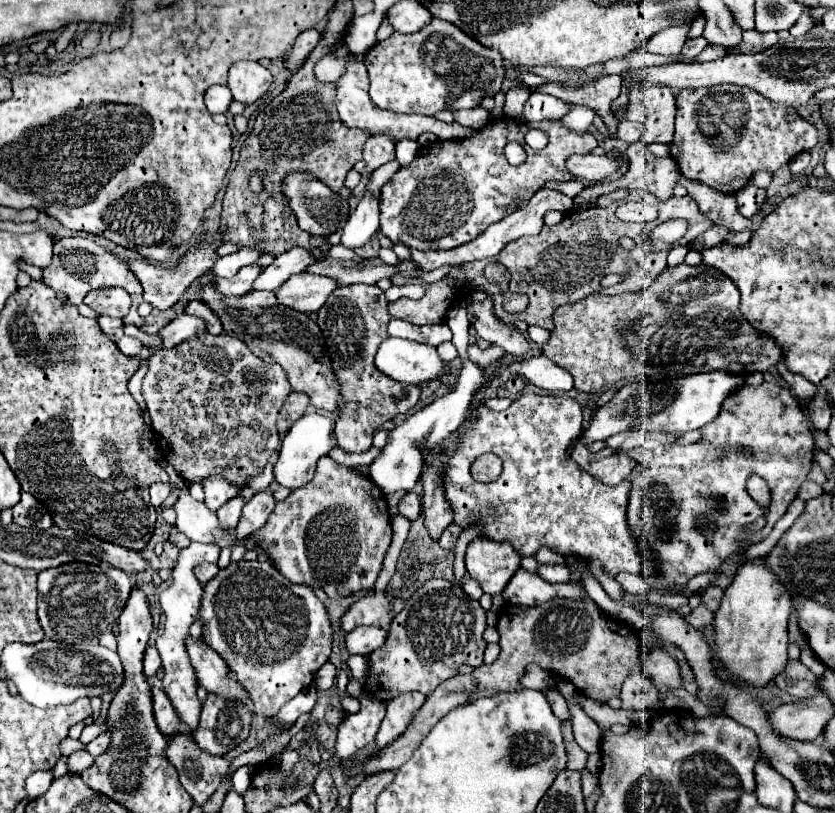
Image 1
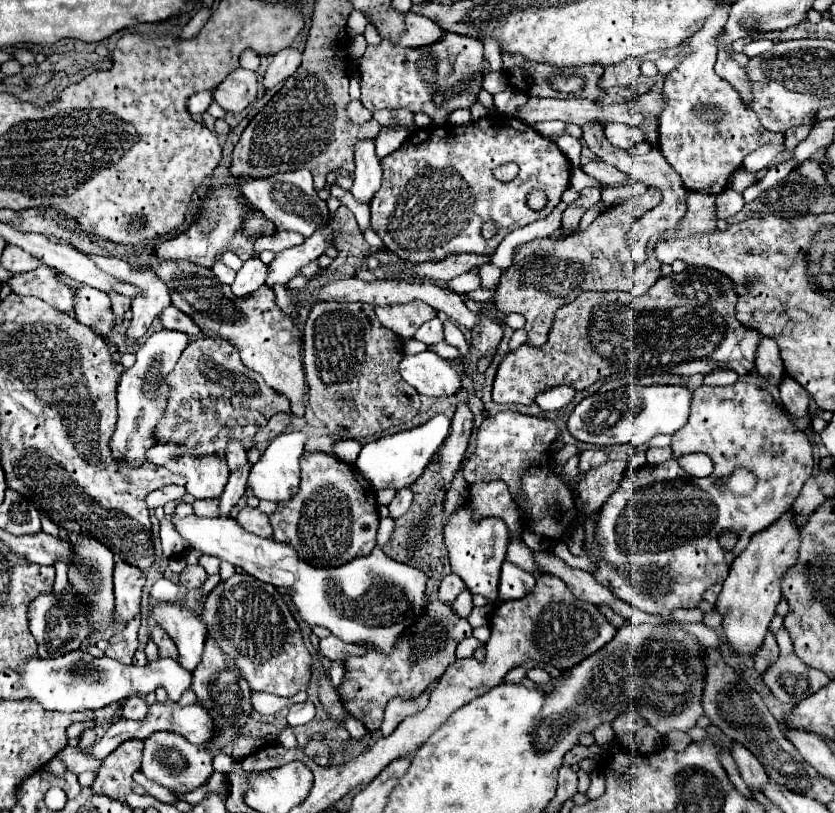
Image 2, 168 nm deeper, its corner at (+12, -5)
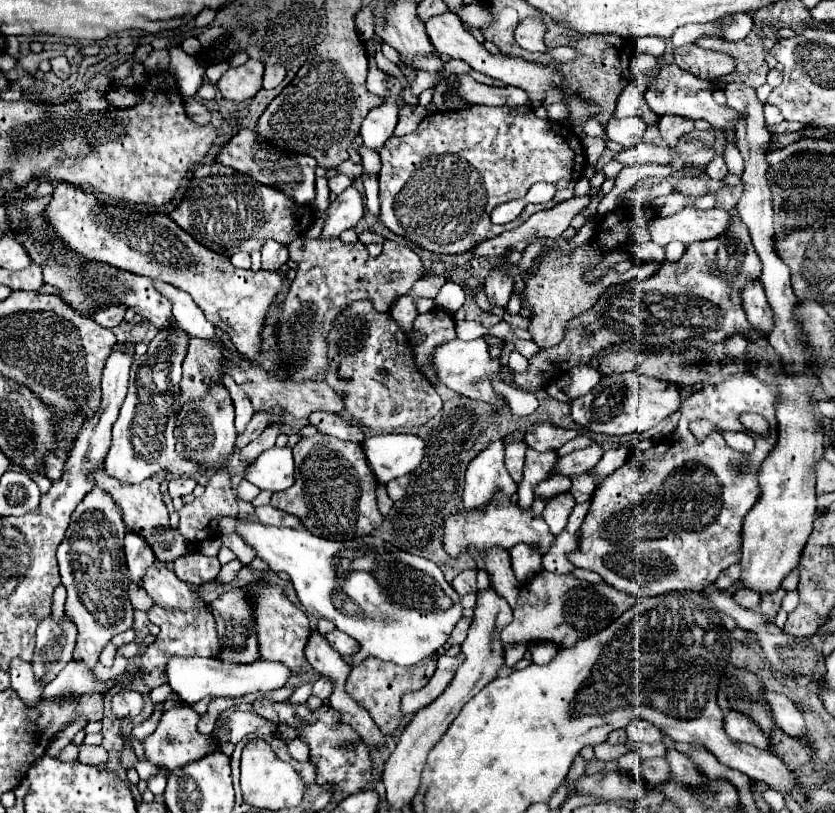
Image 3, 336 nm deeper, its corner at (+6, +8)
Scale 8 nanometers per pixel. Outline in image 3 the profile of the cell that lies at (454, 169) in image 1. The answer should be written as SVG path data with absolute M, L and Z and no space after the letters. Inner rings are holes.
M469 106L467 110L443 110L443 112L431 112L429 116L425 116L417 130L411 132L411 134L405 134L405 136L391 136L385 150L379 152L381 156L381 172L379 172L379 200L381 200L381 216L379 220L397 236L417 244L419 248L423 250L429 250L429 252L435 252L435 254L461 254L461 252L467 252L471 250L477 242L481 240L487 240L487 238L493 238L505 230L513 230L517 228L521 222L525 222L531 214L539 212L539 210L547 210L547 208L553 208L557 206L559 202L565 202L569 198L573 198L573 186L583 178L583 170L585 170L585 150L583 150L583 144L579 140L579 136L575 134L573 126L567 124L567 122L551 122L551 120L541 120L535 116L535 112L529 108L529 106L515 106L515 108L509 108L509 106ZM535 182L553 182L557 184L557 194L551 202L547 204L527 204L523 208L523 212L509 224L503 224L503 226L495 226L491 224L489 220L489 212L497 206L497 204L503 204L503 202L509 202L509 200L515 200L515 198L523 198L527 194L527 190L535 184Z

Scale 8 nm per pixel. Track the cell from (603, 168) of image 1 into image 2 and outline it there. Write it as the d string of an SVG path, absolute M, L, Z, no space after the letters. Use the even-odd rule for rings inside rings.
M589 161L587 165L583 165L581 167L587 175L591 175L591 177L595 177L597 181L601 181L603 185L607 185L607 187L613 187L613 185L621 185L621 183L627 183L629 181L629 175L625 175L623 171L619 171L617 167L613 167L613 165L607 165L607 163L603 163L603 161Z

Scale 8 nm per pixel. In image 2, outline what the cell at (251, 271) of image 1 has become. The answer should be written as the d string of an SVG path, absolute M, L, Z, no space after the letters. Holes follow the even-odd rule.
M251 257L249 261L243 263L243 267L237 271L235 283L231 285L233 293L237 297L245 297L259 289L267 279L267 265L259 257Z

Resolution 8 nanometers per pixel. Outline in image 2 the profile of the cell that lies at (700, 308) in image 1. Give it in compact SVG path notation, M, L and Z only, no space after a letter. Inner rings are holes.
M687 267L683 273L661 277L645 295L633 297L631 293L581 293L569 305L563 305L549 331L549 341L543 347L521 345L517 351L505 355L499 363L493 381L493 401L495 403L523 403L529 405L529 397L539 391L571 385L577 391L587 389L599 379L613 373L633 373L633 375L707 375L715 369L733 369L737 375L749 375L755 369L755 349L761 335L755 329L743 327L735 319L737 293L735 283L713 271L709 267Z

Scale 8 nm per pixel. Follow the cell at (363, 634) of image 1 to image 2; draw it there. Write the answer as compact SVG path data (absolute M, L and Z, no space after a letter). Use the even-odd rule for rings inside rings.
M329 635L327 639L321 639L319 649L321 649L321 655L327 657L329 661L337 661L337 659L345 661L351 655L365 655L367 653L367 647L365 645L343 643L341 639L335 639L333 635Z

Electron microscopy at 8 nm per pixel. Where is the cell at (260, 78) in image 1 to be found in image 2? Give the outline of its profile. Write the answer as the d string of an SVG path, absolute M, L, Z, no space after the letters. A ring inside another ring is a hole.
M237 69L219 87L213 89L213 99L231 113L243 111L257 97L257 77L253 71Z

